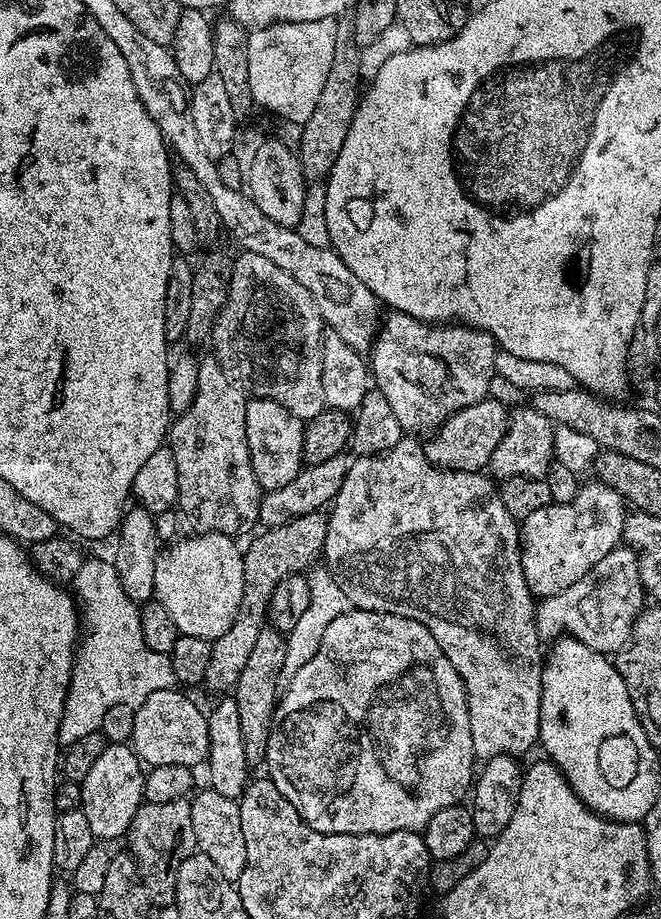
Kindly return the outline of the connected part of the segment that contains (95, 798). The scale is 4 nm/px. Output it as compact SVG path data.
M109 743L102 750L102 755L94 762L90 774L79 781L80 811L86 814L86 822L90 822L93 837L100 842L127 837L128 827L144 799L145 765L135 755L127 743Z

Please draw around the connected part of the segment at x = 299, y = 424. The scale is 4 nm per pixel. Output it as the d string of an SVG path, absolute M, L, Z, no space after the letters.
M248 400L246 406L246 442L250 450L250 462L254 478L264 492L278 490L294 482L304 464L302 438L305 421L299 420L286 406L278 406L273 400Z

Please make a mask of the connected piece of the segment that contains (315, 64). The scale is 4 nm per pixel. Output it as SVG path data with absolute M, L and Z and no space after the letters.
M330 19L274 23L255 29L248 37L250 94L255 103L284 120L303 122L304 114L310 114L310 110L302 108L302 100L318 106L318 94L322 94L330 62L334 62L336 26L337 21Z

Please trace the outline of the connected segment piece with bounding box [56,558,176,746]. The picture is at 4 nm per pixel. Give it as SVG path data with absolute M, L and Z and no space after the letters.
M85 559L82 570L78 570L78 574L74 574L70 588L80 611L80 632L82 635L79 637L78 647L74 653L72 677L68 682L68 693L64 699L64 709L56 735L57 741L64 746L78 742L78 738L91 732L99 732L103 715L106 710L110 709L110 706L115 706L118 703L137 706L152 691L171 688L176 684L172 673L171 659L150 650L150 646L144 644L137 601L129 599L122 590L118 570L111 559Z

